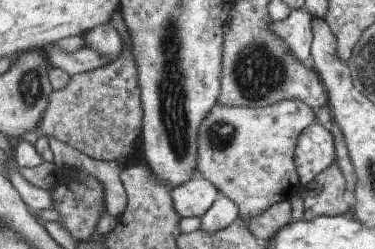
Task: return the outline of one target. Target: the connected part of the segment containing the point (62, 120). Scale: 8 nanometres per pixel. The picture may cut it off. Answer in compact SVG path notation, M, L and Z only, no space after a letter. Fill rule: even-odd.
M131 47L123 49L125 55L121 55L115 63L107 65L94 71L89 71L72 76L70 83L63 91L54 91L50 96L49 107L45 111L42 125L39 125L37 134L44 134L60 140L67 146L82 152L83 154L101 161L119 161L126 163L130 155L144 155L143 140L143 99L141 85L139 85L139 69L137 69L136 58ZM107 116L113 118L114 128L107 133Z

